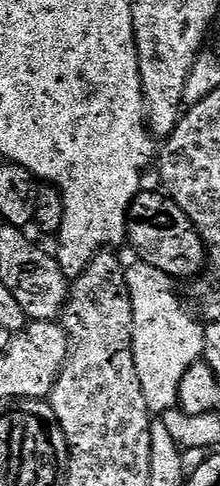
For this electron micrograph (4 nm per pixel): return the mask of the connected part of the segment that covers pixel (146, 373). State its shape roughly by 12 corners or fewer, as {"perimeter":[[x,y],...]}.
{"perimeter":[[143,262],[124,277],[132,353],[149,413],[177,407],[204,354],[171,276]]}

